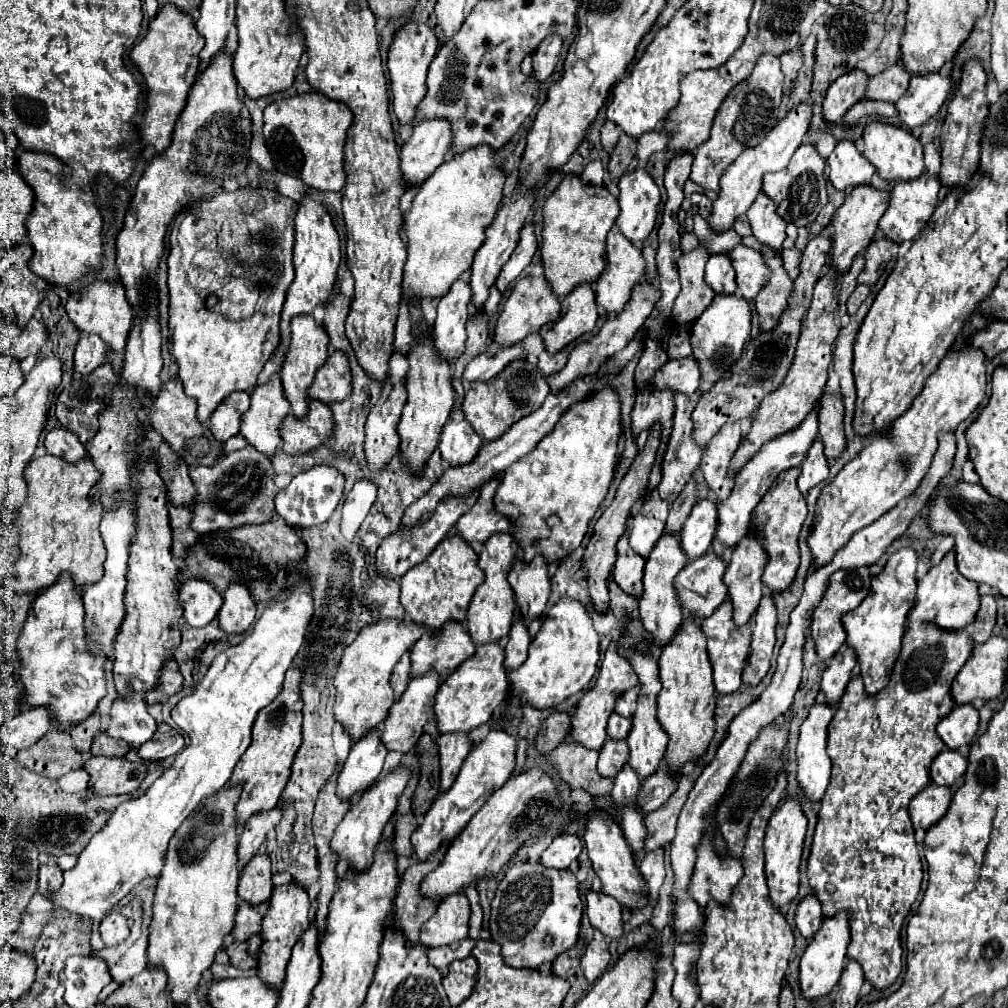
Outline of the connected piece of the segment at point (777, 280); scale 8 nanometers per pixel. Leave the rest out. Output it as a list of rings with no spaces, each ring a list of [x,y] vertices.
[[[762,246],[760,254],[770,268],[770,276],[768,276],[768,282],[762,286],[760,294],[756,294],[754,304],[756,304],[762,330],[770,332],[776,326],[776,320],[780,318],[782,310],[786,310],[786,302],[788,302],[794,282],[786,274],[782,266],[782,258],[776,252],[768,250],[768,246]]]

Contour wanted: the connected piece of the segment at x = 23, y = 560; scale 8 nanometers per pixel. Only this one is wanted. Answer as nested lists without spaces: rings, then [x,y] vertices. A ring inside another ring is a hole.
[[[46,454],[26,466],[24,480],[28,496],[12,522],[18,532],[20,556],[2,586],[10,588],[14,594],[38,592],[52,586],[62,572],[68,572],[74,578],[76,588],[98,582],[104,574],[106,560],[104,542],[98,530],[104,510],[98,502],[88,502],[88,492],[98,480],[98,470],[90,458],[86,456],[78,464],[68,464]]]

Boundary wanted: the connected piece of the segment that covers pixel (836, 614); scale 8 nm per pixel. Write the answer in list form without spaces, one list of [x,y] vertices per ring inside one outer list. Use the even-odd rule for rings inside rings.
[[[860,566],[852,570],[838,570],[832,574],[828,588],[824,592],[824,598],[816,606],[810,622],[810,636],[816,642],[816,652],[822,660],[828,660],[836,654],[836,650],[846,642],[846,632],[842,628],[842,616],[850,610],[854,610],[870,592],[870,566]]]

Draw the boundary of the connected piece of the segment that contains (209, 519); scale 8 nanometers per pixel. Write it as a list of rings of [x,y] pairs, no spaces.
[[[246,446],[242,450],[224,452],[216,466],[190,466],[190,478],[196,486],[196,502],[192,506],[192,530],[206,534],[212,530],[230,530],[242,524],[264,524],[274,516],[274,498],[278,494],[272,482],[274,468],[264,454]]]

